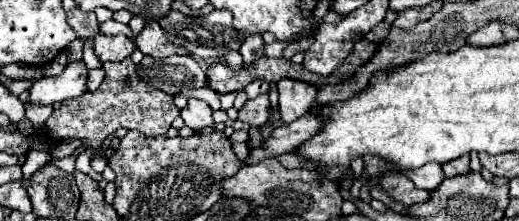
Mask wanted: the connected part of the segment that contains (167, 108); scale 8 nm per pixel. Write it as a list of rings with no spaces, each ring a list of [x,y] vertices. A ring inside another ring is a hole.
[[[131,59],[119,61],[119,63],[105,63],[107,75],[101,83],[101,87],[93,93],[83,93],[77,99],[65,101],[67,105],[61,105],[53,111],[53,115],[47,119],[45,127],[40,131],[45,139],[77,139],[83,137],[89,141],[93,149],[99,149],[103,139],[113,135],[119,127],[141,131],[145,137],[157,137],[167,135],[173,119],[179,115],[179,109],[173,103],[173,97],[165,91],[153,89],[145,85],[137,73],[135,63]],[[75,117],[75,121],[73,121]],[[47,131],[47,133],[45,133]]]

